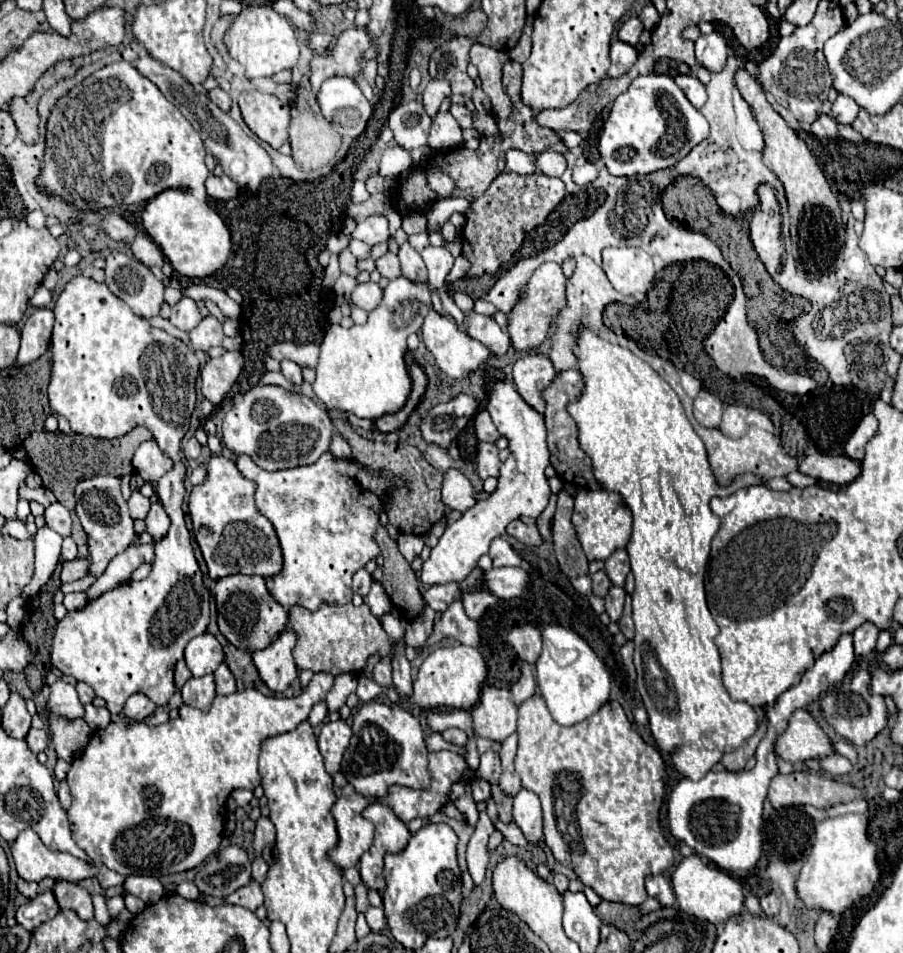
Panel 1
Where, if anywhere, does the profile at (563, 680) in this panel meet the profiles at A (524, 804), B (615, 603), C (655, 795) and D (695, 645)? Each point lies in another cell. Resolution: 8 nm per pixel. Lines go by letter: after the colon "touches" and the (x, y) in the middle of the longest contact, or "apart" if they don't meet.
A: apart
B: apart
C: touches (563, 724)
D: apart

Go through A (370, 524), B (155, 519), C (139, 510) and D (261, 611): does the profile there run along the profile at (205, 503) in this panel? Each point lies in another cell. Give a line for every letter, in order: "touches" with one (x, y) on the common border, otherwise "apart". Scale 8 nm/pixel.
A: touches (263, 515)
B: apart
C: apart
D: touches (240, 573)

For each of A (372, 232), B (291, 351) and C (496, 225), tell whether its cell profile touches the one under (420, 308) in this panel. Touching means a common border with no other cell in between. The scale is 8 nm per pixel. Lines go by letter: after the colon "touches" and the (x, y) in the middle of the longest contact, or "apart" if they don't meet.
A: apart
B: touches (318, 356)
C: apart

